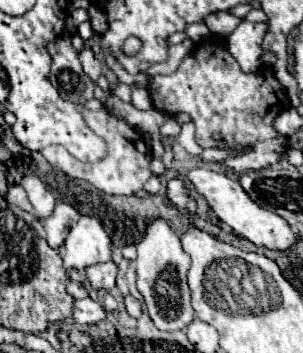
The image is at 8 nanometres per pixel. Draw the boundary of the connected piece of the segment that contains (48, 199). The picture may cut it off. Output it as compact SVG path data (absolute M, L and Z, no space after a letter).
M27 174L21 178L19 186L25 188L33 208L35 208L35 214L41 216L41 218L47 218L51 212L53 212L53 206L55 206L55 198L53 194L47 190L47 186L41 182L39 176L35 174Z

